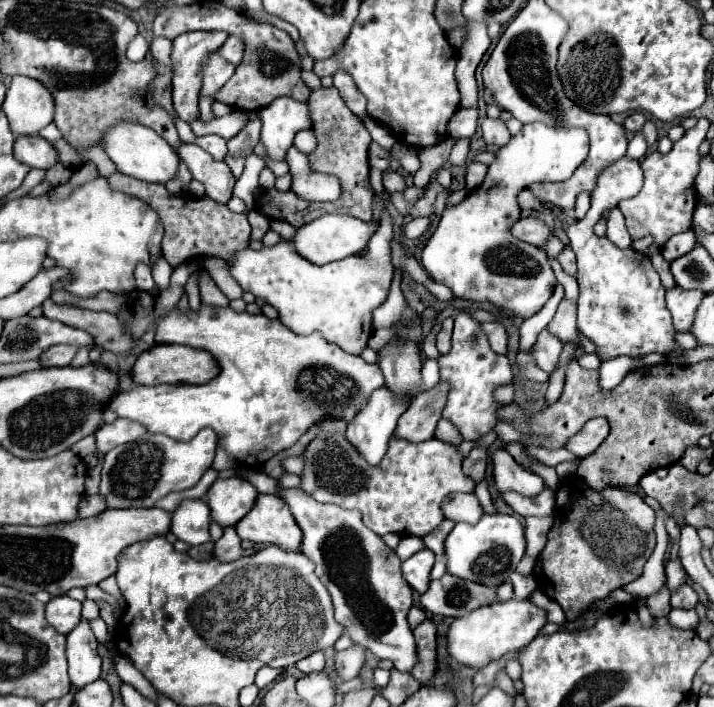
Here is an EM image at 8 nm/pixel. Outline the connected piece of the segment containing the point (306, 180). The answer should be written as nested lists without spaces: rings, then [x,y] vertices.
[[[291,147],[286,153],[285,160],[293,175],[291,189],[297,195],[305,197],[307,201],[335,201],[339,197],[341,185],[337,177],[325,173],[309,173],[307,159],[301,151]]]

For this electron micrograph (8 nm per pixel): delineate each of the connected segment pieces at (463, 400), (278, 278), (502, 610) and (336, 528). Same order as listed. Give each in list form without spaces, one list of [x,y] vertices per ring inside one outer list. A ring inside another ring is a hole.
[[[459,309],[455,315],[451,351],[439,357],[439,365],[441,365],[441,379],[449,381],[451,385],[443,417],[453,421],[453,425],[461,431],[465,441],[477,441],[479,437],[489,433],[497,423],[495,413],[499,405],[493,405],[493,389],[513,379],[511,361],[505,355],[497,355],[489,347],[481,323],[467,309]]]
[[[383,189],[377,193],[377,197],[381,199],[379,231],[369,241],[365,255],[315,265],[301,257],[291,241],[281,241],[259,251],[247,249],[237,253],[235,261],[229,263],[231,275],[243,287],[243,291],[249,291],[265,303],[273,305],[281,323],[287,325],[293,333],[309,335],[313,331],[321,331],[329,343],[339,345],[347,353],[361,355],[373,333],[371,313],[387,299],[393,279],[393,219],[385,207],[391,193]]]
[[[509,599],[505,603],[491,603],[475,609],[467,617],[459,617],[451,625],[447,635],[447,649],[457,663],[479,669],[489,665],[491,661],[501,659],[509,651],[519,651],[525,645],[529,645],[539,635],[545,623],[547,623],[547,611],[533,605],[529,599],[523,601]]]
[[[279,487],[279,497],[289,505],[297,525],[303,529],[301,553],[315,561],[315,573],[331,593],[335,619],[345,625],[347,635],[375,657],[393,661],[395,669],[411,671],[417,663],[417,643],[407,623],[413,589],[401,575],[397,553],[363,525],[357,511],[317,503],[301,489]]]

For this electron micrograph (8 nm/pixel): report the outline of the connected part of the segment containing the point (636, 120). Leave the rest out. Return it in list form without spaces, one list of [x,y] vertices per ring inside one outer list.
[[[631,113],[631,115],[625,119],[623,125],[625,125],[627,131],[633,131],[633,133],[635,133],[635,131],[639,131],[639,129],[643,127],[645,121],[647,121],[647,117],[645,117],[643,113]]]

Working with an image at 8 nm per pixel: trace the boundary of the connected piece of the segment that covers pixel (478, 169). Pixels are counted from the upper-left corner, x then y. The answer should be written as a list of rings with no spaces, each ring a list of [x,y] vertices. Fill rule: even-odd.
[[[471,163],[471,165],[467,165],[467,175],[465,175],[467,189],[469,191],[477,189],[483,183],[485,175],[487,175],[487,165],[483,165],[483,163]]]

